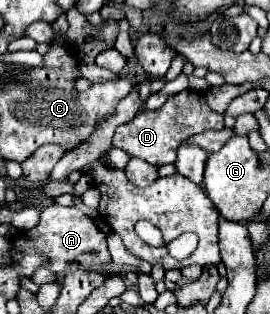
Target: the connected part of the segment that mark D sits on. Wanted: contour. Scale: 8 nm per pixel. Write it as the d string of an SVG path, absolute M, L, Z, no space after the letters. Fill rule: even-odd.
M184 90L166 100L166 104L154 112L144 110L136 118L132 118L128 124L122 124L116 128L112 144L128 152L130 156L142 158L148 164L162 166L162 164L174 164L176 150L180 140L186 140L192 134L200 134L206 130L222 130L224 128L224 116L214 112L208 102L204 100L202 92Z

